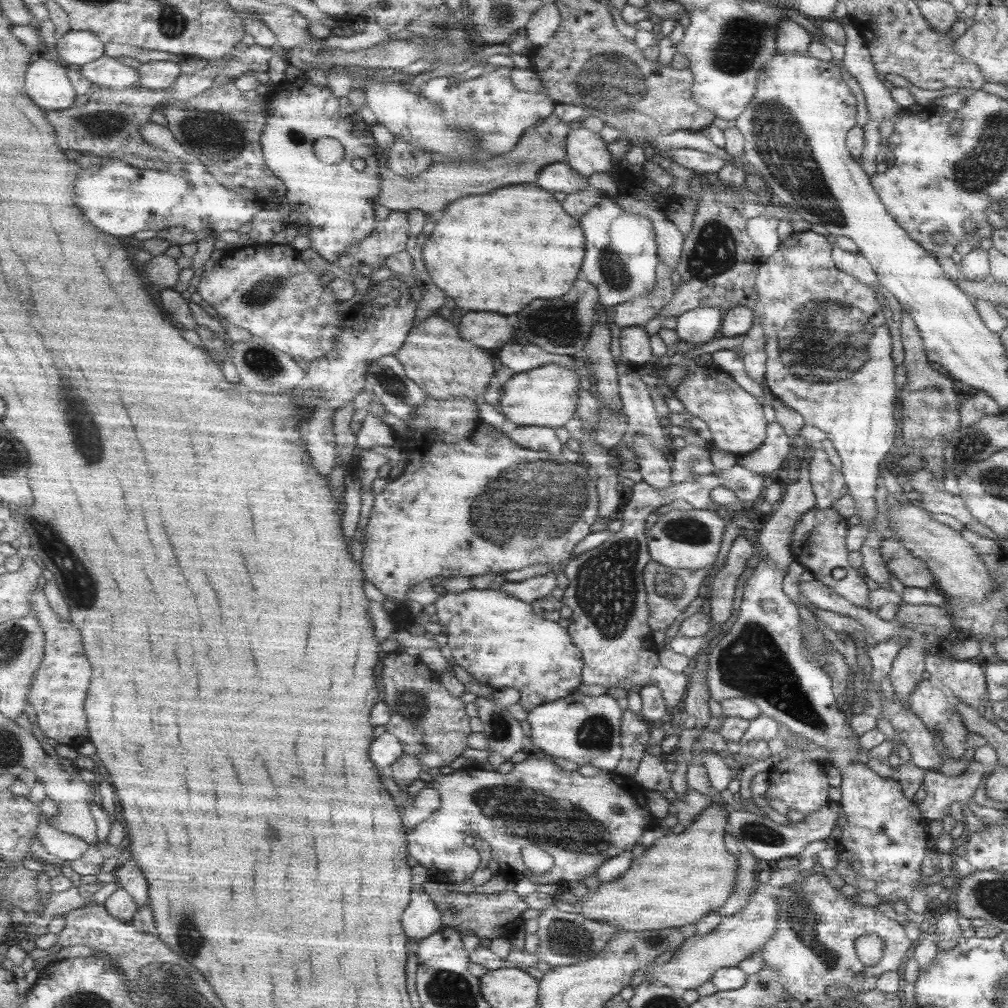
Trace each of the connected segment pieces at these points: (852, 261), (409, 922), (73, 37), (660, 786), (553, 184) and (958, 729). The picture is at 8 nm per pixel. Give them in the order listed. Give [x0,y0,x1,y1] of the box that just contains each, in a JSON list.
[[831,244,879,292],[403,890,443,940],[51,32,105,68],[633,754,673,792],[535,162,589,196],[909,680,969,768]]

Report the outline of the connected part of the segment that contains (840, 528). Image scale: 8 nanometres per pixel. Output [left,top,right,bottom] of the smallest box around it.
[789,510,869,608]

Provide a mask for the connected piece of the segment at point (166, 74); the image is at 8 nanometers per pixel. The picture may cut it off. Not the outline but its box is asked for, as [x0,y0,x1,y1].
[139,60,183,90]

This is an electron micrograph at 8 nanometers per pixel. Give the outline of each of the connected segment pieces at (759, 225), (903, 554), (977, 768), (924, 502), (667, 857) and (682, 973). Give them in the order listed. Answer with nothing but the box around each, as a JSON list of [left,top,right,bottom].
[[745,214,781,260],[881,536,935,588],[917,762,1007,822],[909,470,971,526],[575,806,737,932],[645,894,779,990]]

